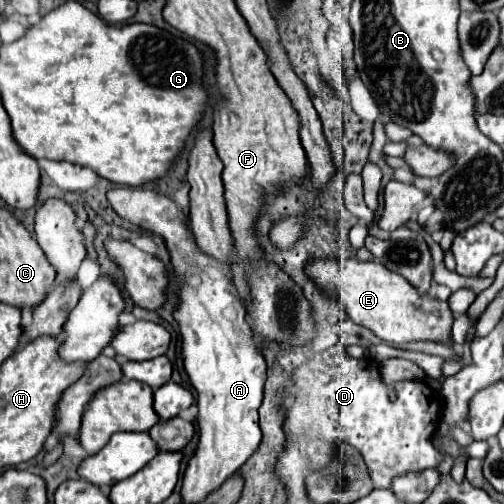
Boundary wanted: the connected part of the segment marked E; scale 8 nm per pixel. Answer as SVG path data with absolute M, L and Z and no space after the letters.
M316 261L308 267L308 275L316 275L320 287L342 299L350 319L362 327L374 331L382 341L402 345L410 341L436 341L452 347L452 311L446 301L430 295L420 295L402 275L386 269L376 261Z

